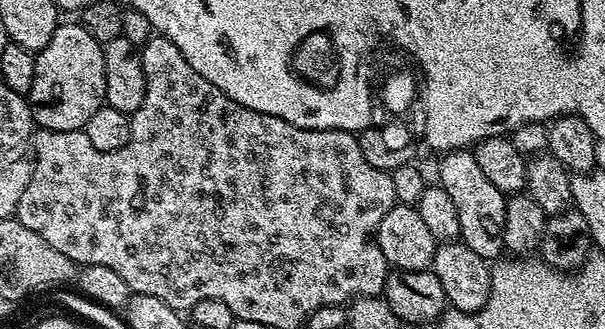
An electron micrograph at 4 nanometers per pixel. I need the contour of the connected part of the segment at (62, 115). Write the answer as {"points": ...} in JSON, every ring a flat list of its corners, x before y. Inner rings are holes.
{"points":[[61,23,50,43,36,54,34,87,26,95,30,102,32,120,40,129,57,129,60,133,83,130,84,124,105,104,104,51,84,29,83,24]]}

